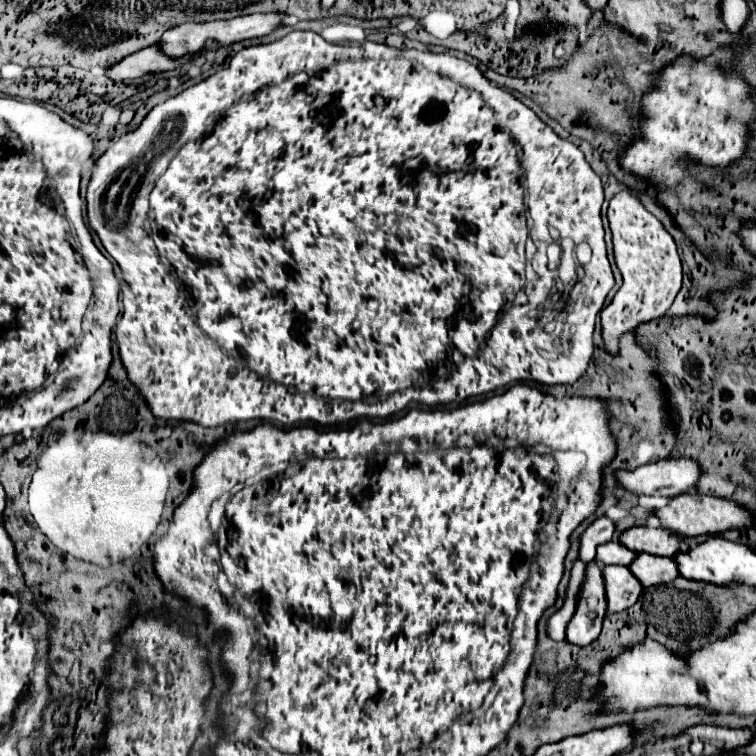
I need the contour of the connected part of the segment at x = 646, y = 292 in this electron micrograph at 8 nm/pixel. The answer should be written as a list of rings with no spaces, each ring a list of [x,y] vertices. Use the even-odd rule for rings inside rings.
[[[631,192],[615,194],[609,204],[607,218],[613,232],[615,264],[623,274],[623,286],[613,296],[611,304],[601,310],[605,348],[615,354],[617,338],[623,332],[631,332],[637,324],[659,318],[669,310],[682,287],[683,271],[680,256],[675,250],[675,240],[663,224],[643,208],[637,196]]]

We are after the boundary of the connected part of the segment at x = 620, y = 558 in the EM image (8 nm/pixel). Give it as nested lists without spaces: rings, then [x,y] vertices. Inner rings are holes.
[[[607,542],[607,544],[601,544],[597,548],[595,560],[601,562],[601,564],[621,564],[621,566],[629,566],[635,556],[637,554],[631,552],[629,548],[625,548],[623,544],[619,544],[619,542]]]

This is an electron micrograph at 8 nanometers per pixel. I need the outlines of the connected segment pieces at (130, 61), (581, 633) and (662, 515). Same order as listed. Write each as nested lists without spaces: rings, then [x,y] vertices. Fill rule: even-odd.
[[[155,44],[123,58],[119,64],[115,64],[109,70],[109,78],[121,78],[121,80],[129,80],[129,78],[139,78],[145,74],[153,74],[153,72],[163,72],[163,70],[175,70],[183,64],[189,64],[193,60],[165,60],[167,56],[163,56],[163,52],[159,52],[159,48],[155,48]]]
[[[589,562],[585,568],[585,580],[581,584],[577,596],[577,610],[567,626],[567,642],[587,646],[591,644],[599,632],[601,622],[607,612],[603,576],[595,562]]]
[[[681,494],[669,498],[667,506],[655,508],[653,514],[659,518],[661,526],[679,534],[679,536],[699,536],[699,534],[719,534],[729,528],[743,528],[751,524],[751,516],[747,510],[739,508],[735,502],[707,496],[707,494]]]

